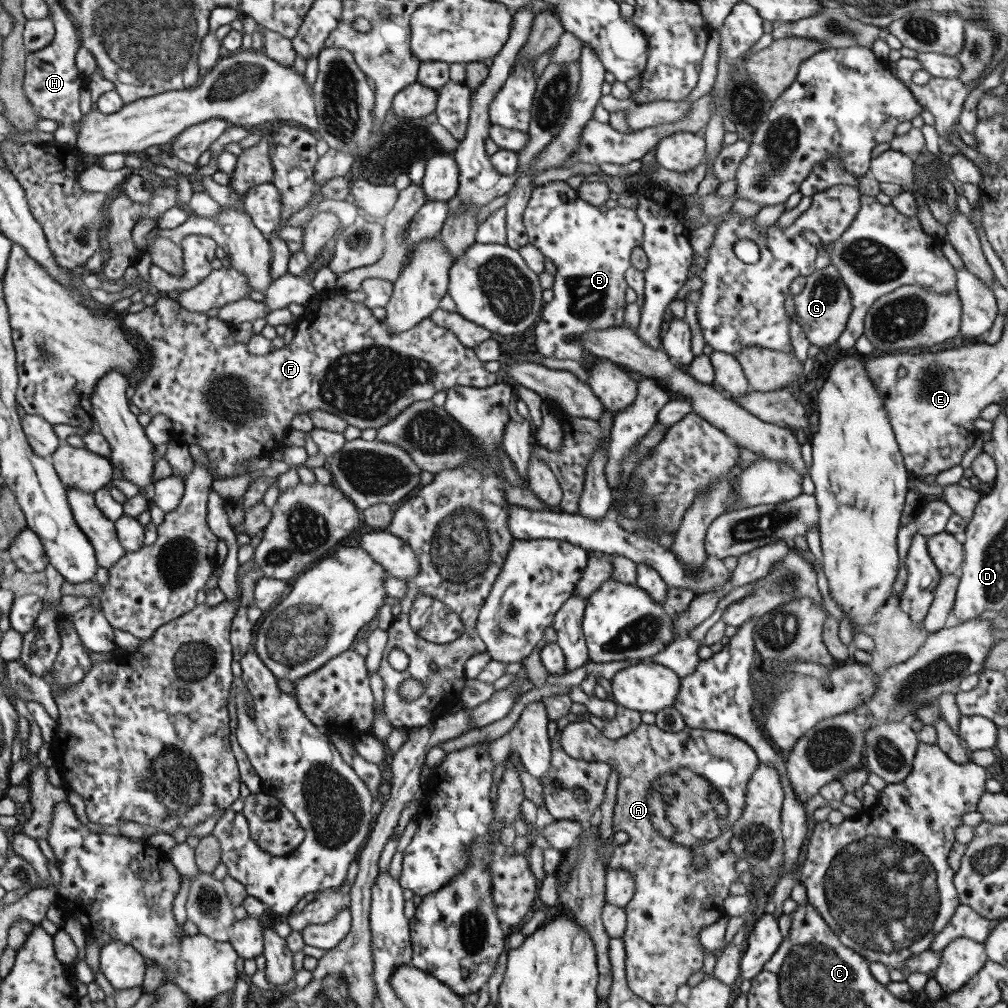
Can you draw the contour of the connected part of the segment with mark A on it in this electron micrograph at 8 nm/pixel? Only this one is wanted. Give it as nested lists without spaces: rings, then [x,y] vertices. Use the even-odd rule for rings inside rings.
[[[577,721],[566,724],[559,734],[560,745],[567,756],[583,761],[583,760],[606,760],[613,763],[617,770],[617,786],[615,795],[615,804],[613,804],[612,811],[612,831],[624,832],[627,834],[628,841],[623,845],[615,845],[612,842],[608,845],[608,854],[606,857],[607,868],[609,869],[623,869],[626,870],[634,878],[634,894],[631,902],[624,907],[626,914],[626,923],[624,933],[621,939],[624,944],[624,975],[629,990],[641,1000],[649,1003],[652,1006],[655,1004],[663,1004],[669,1006],[676,1001],[676,990],[681,985],[685,985],[687,977],[695,971],[700,970],[703,960],[702,946],[699,942],[699,931],[704,926],[709,926],[717,920],[717,918],[726,915],[722,907],[723,899],[729,896],[728,888],[732,882],[741,880],[745,884],[748,891],[755,890],[753,884],[757,882],[756,878],[751,872],[741,873],[735,872],[733,866],[738,860],[736,854],[730,849],[730,835],[733,831],[731,826],[741,816],[744,809],[744,796],[746,793],[746,784],[751,776],[752,770],[759,764],[758,757],[755,751],[742,740],[739,740],[733,734],[727,734],[723,731],[707,730],[705,728],[689,728],[683,727],[679,732],[665,732],[657,728],[654,724],[639,723],[631,732],[624,734],[622,737],[611,740],[602,735],[602,732],[594,727],[590,722]],[[702,855],[704,858],[704,865],[700,869],[694,869],[694,856]]]

